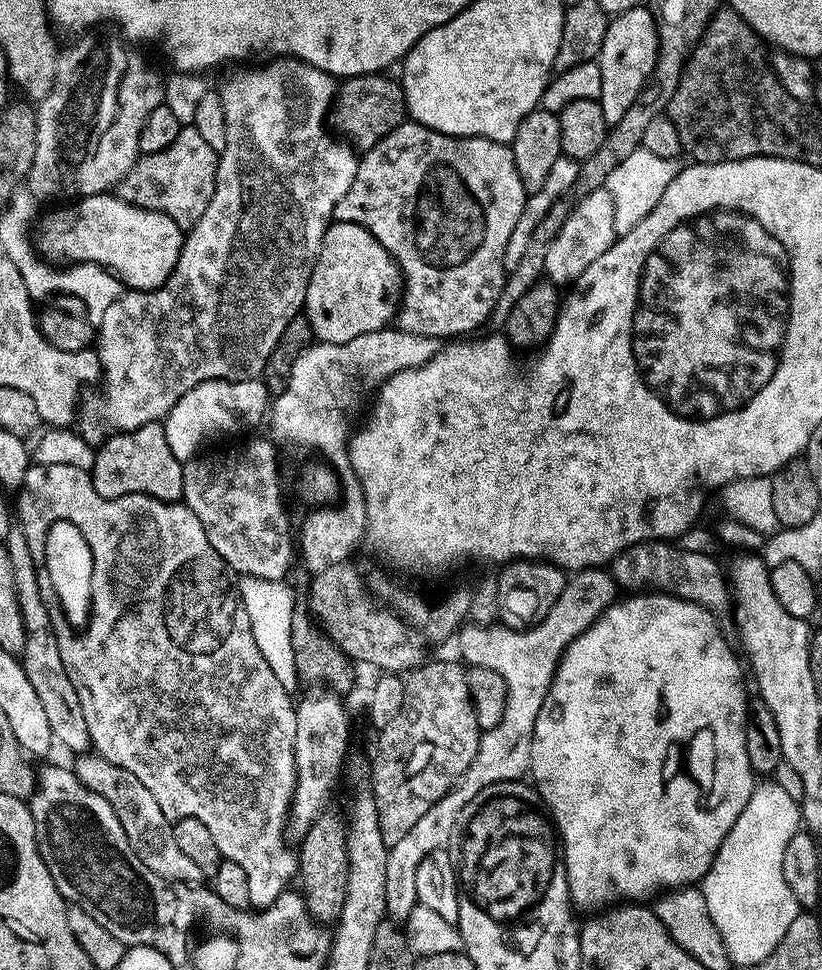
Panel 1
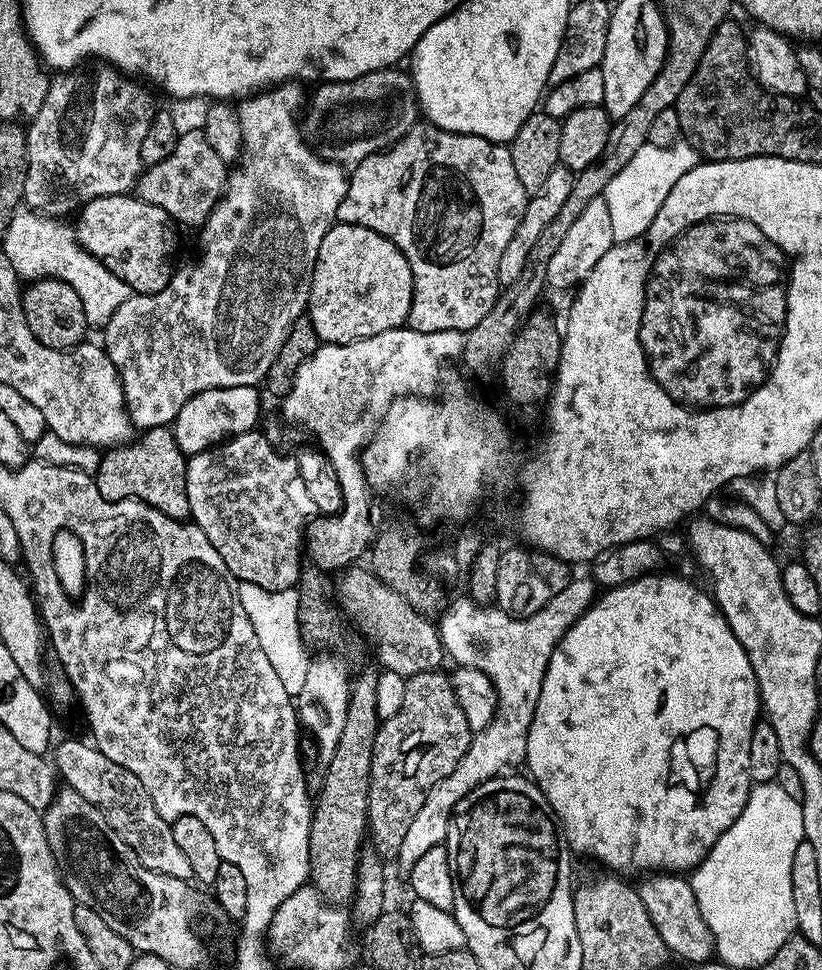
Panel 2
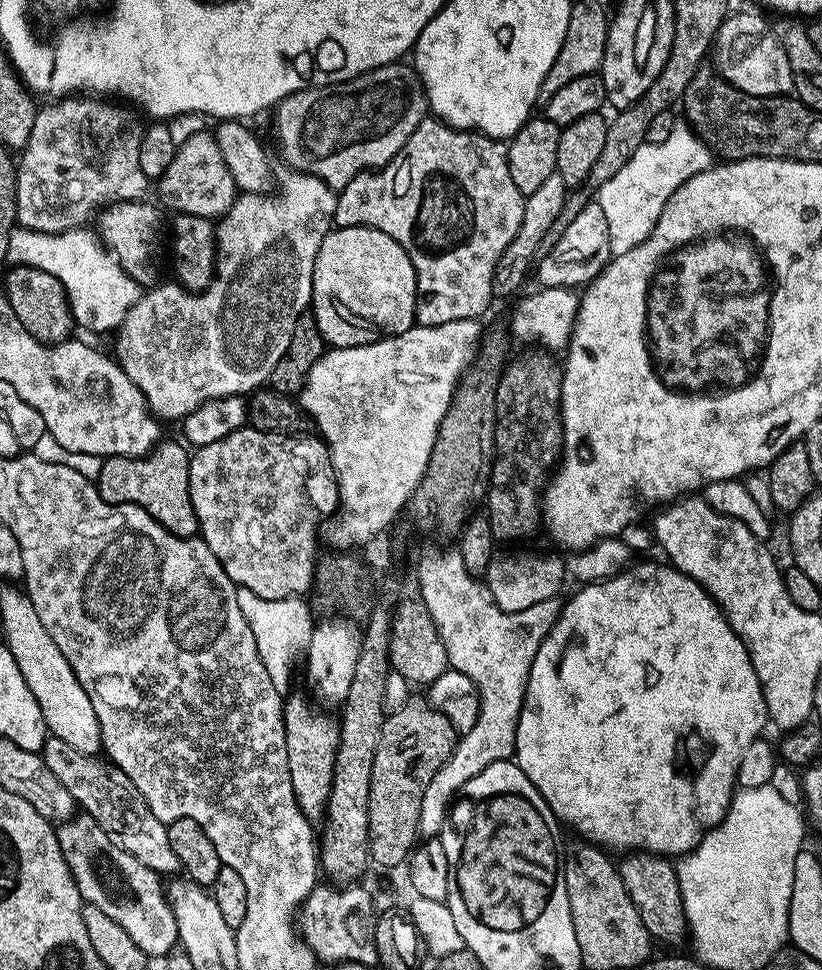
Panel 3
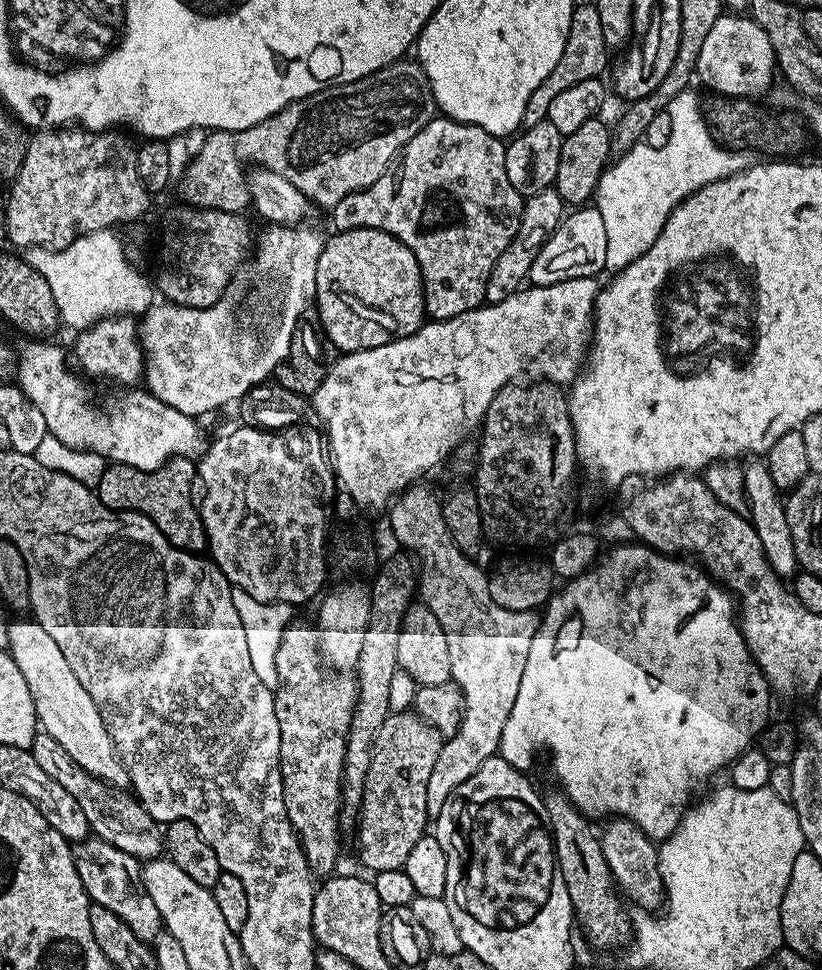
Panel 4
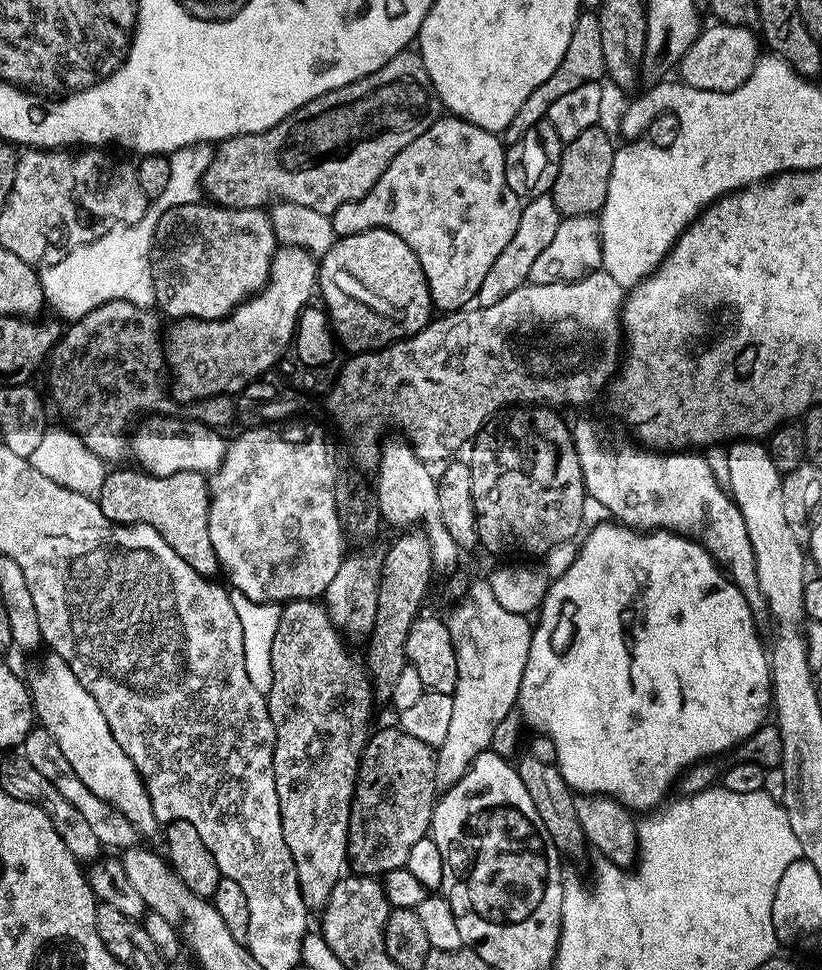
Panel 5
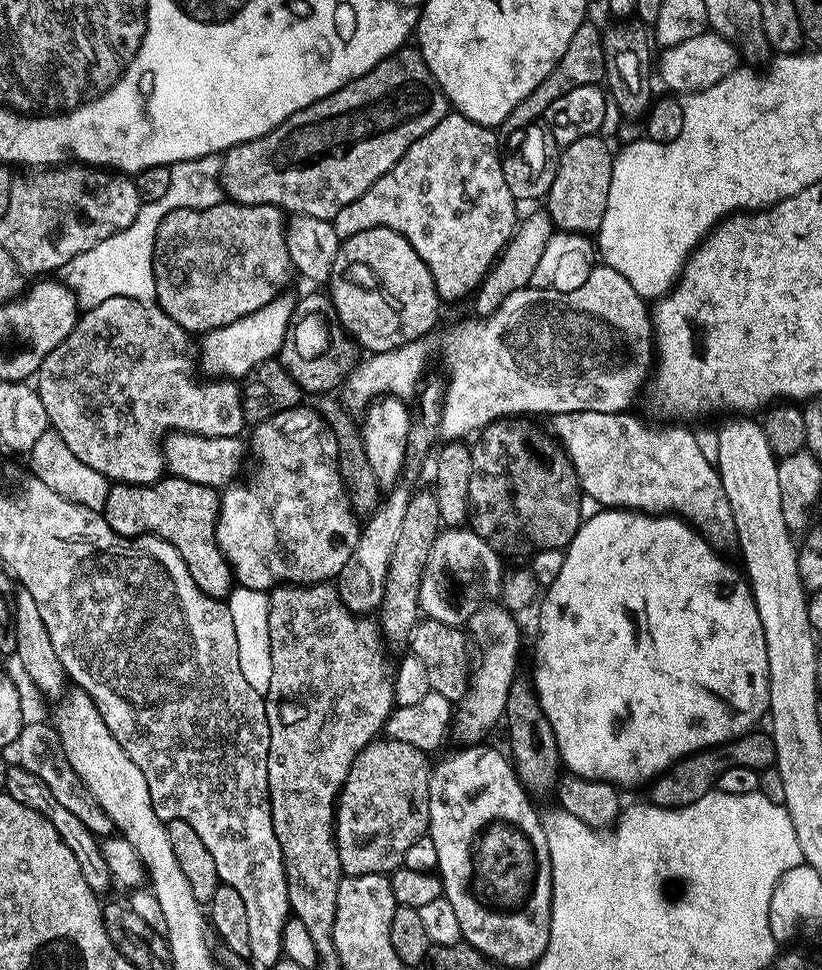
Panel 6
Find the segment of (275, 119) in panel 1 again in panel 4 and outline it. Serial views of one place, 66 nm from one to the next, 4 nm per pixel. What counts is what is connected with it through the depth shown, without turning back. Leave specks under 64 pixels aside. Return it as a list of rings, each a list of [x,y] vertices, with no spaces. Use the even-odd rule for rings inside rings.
[[[283,224],[265,227],[265,232],[255,237],[250,259],[232,277],[218,302],[205,308],[156,302],[143,313],[138,327],[144,351],[142,380],[147,391],[166,402],[166,406],[201,418],[235,400],[243,401],[251,388],[265,383],[275,373],[276,367],[288,356],[297,322],[309,311],[316,294],[318,258],[324,249],[324,240],[308,227]]]

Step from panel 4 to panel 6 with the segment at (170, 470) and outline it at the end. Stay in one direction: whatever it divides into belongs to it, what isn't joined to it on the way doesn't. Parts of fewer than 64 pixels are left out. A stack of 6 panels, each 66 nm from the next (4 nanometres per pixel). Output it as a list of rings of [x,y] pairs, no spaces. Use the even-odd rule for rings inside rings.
[[[168,474],[154,484],[112,484],[102,515],[110,530],[119,536],[157,536],[170,542],[186,562],[186,570],[190,570],[198,590],[215,600],[224,600],[234,587],[234,577],[216,541],[220,497],[217,489]]]

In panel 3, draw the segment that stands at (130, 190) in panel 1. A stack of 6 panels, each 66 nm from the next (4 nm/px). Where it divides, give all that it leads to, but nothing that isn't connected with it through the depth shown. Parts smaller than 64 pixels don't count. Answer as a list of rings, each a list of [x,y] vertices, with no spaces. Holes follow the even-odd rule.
[[[208,130],[194,134],[177,147],[174,162],[170,162],[166,174],[160,176],[158,187],[159,203],[165,209],[173,208],[173,213],[194,214],[207,220],[226,215],[238,195],[234,178],[222,158],[222,150],[218,148],[215,135]]]

